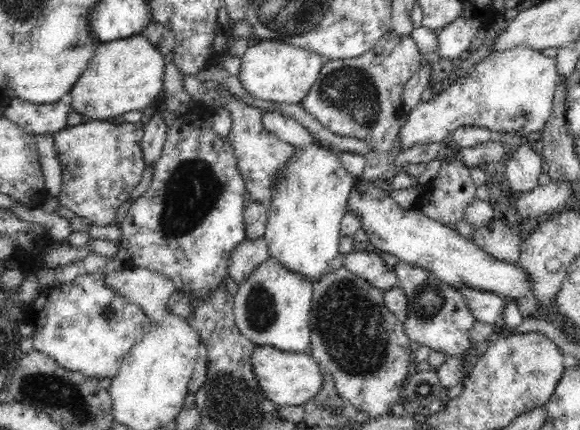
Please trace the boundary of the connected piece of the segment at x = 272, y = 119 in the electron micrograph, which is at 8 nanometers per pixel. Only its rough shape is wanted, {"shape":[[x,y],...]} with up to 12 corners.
{"shape":[[268,111],[261,118],[270,133],[296,148],[316,144],[290,116]]}

